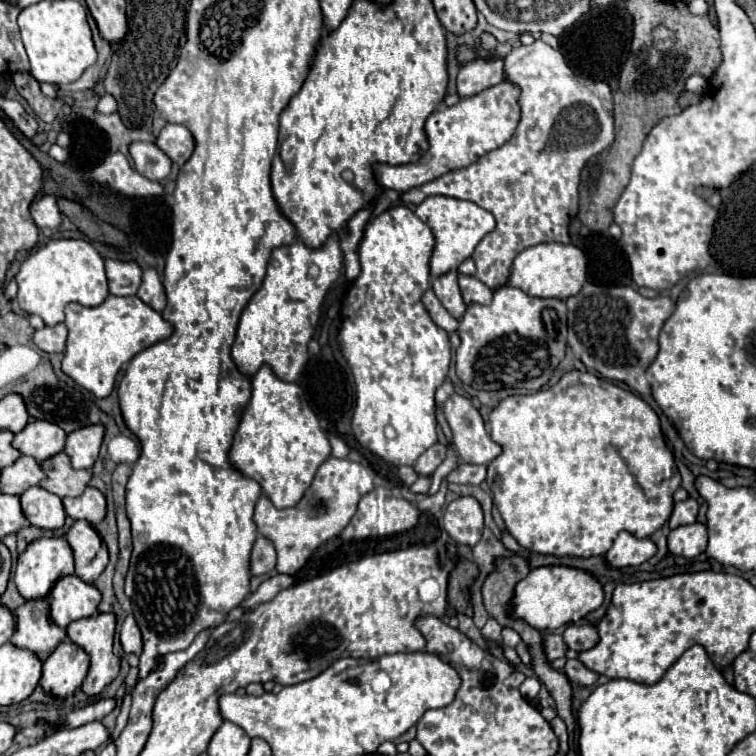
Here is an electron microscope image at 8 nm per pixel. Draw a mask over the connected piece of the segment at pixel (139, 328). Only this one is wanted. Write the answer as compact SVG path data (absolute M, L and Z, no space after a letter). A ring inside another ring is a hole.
M108 295L108 299L98 307L82 307L78 303L70 303L66 307L64 323L68 327L68 339L62 371L74 383L90 391L96 399L104 399L112 393L118 371L134 355L172 335L172 325L138 297Z

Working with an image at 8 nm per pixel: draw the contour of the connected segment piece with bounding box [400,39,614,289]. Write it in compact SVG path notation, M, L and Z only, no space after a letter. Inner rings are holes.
M536 39L532 45L522 45L512 49L512 53L504 59L504 75L510 83L520 89L520 125L508 143L486 153L476 163L466 169L450 171L430 183L424 183L416 189L410 189L400 195L404 203L422 203L430 195L446 195L456 199L466 199L482 209L490 211L496 219L496 229L488 233L472 253L476 263L476 279L480 279L490 289L502 287L508 281L512 259L524 251L526 247L538 243L570 243L568 225L578 211L578 185L580 171L586 161L602 151L606 151L614 141L614 117L612 117L612 91L608 83L578 77L564 61L558 49L552 49L544 41ZM532 127L540 127L540 139L530 141L526 131Z

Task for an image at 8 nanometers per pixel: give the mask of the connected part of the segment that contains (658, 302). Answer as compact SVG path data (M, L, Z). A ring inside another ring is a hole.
M586 283L582 291L566 301L568 305L568 345L578 359L602 377L626 383L632 391L650 397L646 369L658 353L658 335L676 305L670 297L642 297L632 287L602 287Z

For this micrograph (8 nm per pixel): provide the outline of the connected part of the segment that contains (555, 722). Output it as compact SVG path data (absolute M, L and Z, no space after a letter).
M554 717L554 719L550 721L550 725L552 725L552 731L556 733L556 737L558 737L558 741L560 741L560 751L562 751L562 753L568 753L568 735L566 735L566 725L564 725L564 721L562 721L560 717Z

